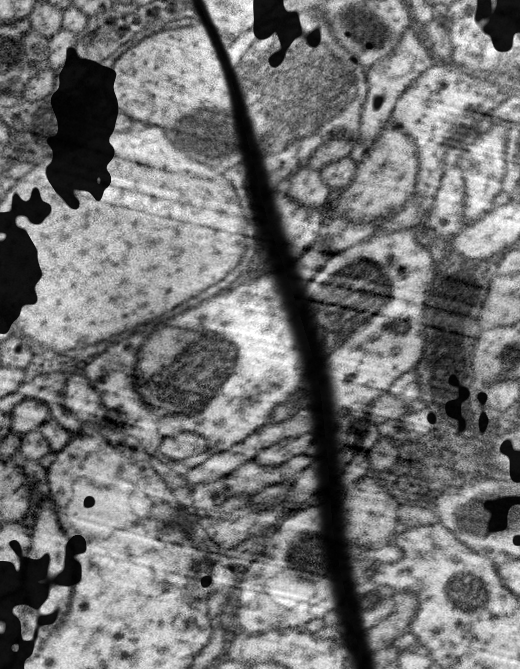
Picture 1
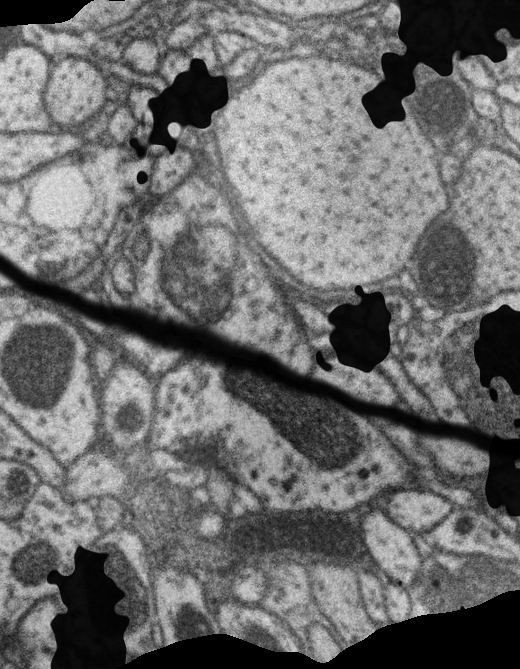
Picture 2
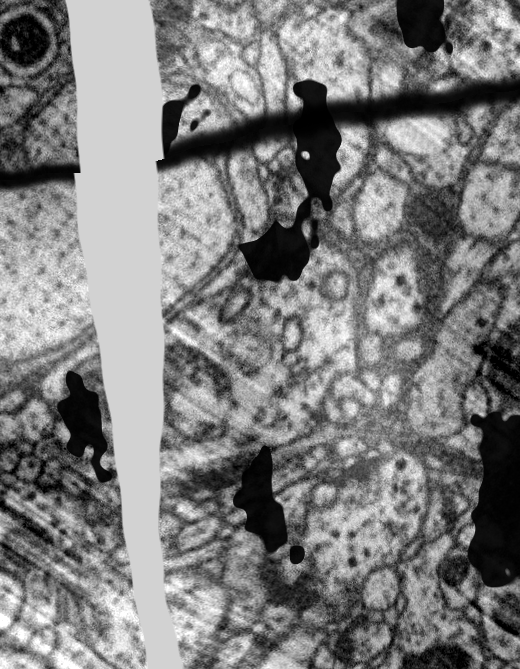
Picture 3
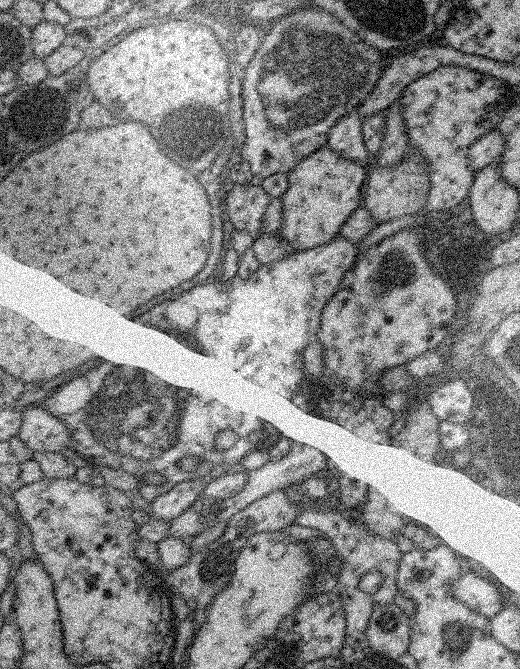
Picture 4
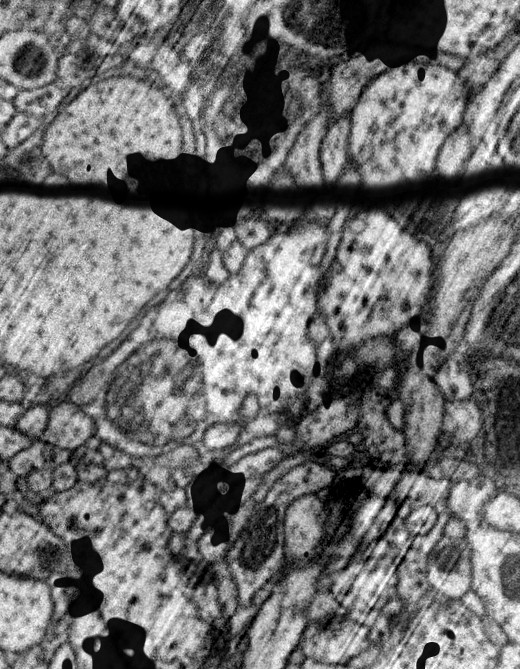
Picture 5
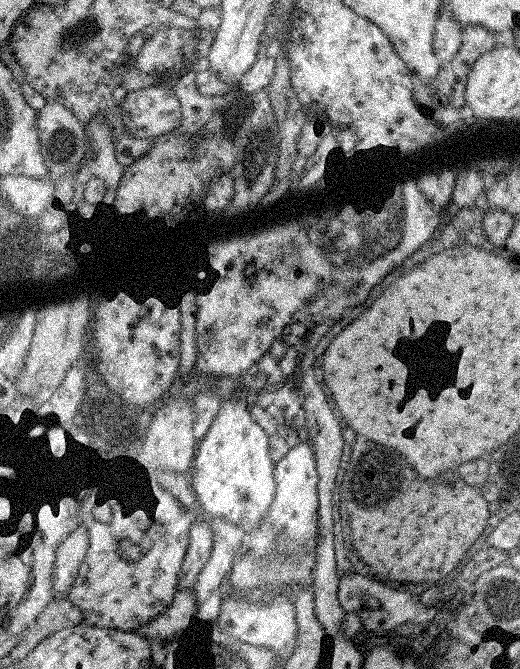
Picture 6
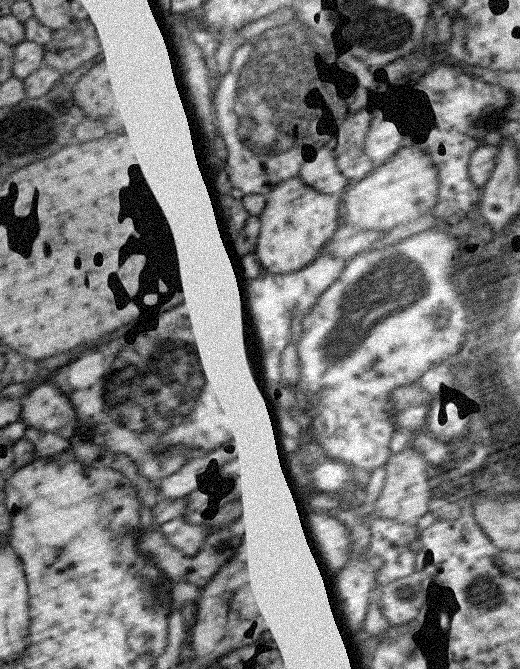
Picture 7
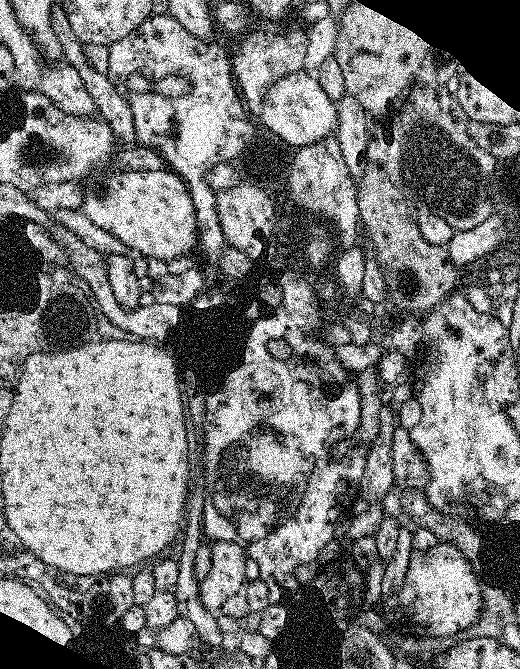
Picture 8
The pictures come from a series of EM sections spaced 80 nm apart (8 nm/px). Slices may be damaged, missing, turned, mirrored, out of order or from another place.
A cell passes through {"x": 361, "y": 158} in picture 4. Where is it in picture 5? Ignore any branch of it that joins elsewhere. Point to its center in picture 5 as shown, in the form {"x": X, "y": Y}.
{"x": 303, "y": 164}

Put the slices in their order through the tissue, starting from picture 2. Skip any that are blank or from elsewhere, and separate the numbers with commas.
2, 1, 7, 4, 5, 6, 3, 8

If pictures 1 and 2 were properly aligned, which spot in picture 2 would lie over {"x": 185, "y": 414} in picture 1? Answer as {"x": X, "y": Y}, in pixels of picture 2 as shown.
{"x": 154, "y": 280}

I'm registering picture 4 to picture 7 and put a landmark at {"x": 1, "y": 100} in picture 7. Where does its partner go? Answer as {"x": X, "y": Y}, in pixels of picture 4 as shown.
{"x": 19, "y": 80}

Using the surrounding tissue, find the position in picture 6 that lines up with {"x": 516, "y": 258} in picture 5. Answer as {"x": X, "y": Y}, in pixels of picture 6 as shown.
{"x": 0, "y": 372}

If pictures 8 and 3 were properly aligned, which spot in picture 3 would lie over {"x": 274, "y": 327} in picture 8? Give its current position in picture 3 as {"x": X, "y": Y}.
{"x": 307, "y": 312}

